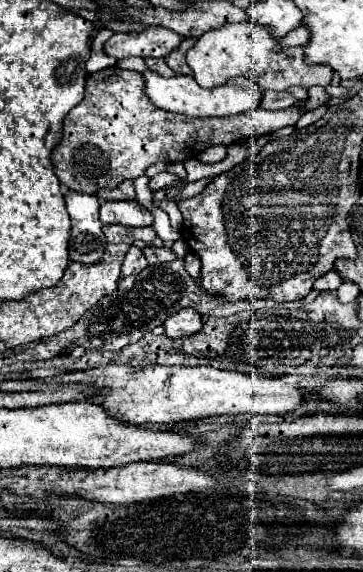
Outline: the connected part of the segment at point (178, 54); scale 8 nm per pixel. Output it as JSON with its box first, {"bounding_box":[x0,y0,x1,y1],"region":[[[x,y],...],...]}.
{"bounding_box":[165,38,197,74],"region":[[[185,38],[175,50],[171,50],[171,52],[165,56],[167,66],[173,68],[177,74],[191,74],[191,68],[189,68],[187,62],[185,62],[185,52],[187,52],[191,46],[195,46],[195,42],[197,42],[197,40],[193,40],[193,38]]]}

